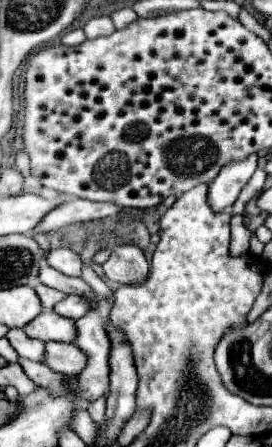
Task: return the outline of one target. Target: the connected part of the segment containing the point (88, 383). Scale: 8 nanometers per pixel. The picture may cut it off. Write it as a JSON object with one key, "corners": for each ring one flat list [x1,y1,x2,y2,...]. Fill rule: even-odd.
{"corners":[[100,299,96,309,88,311,74,323,76,325,74,345,78,345,78,349,82,349,88,359,84,367,84,379,80,379,82,395,90,401,108,393,110,339,104,329,104,321,108,319,108,315,110,303,106,299]]}

